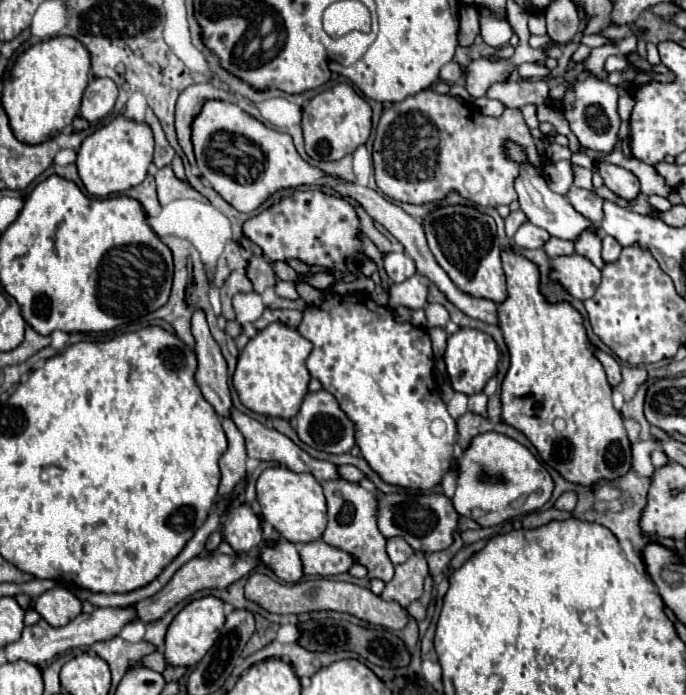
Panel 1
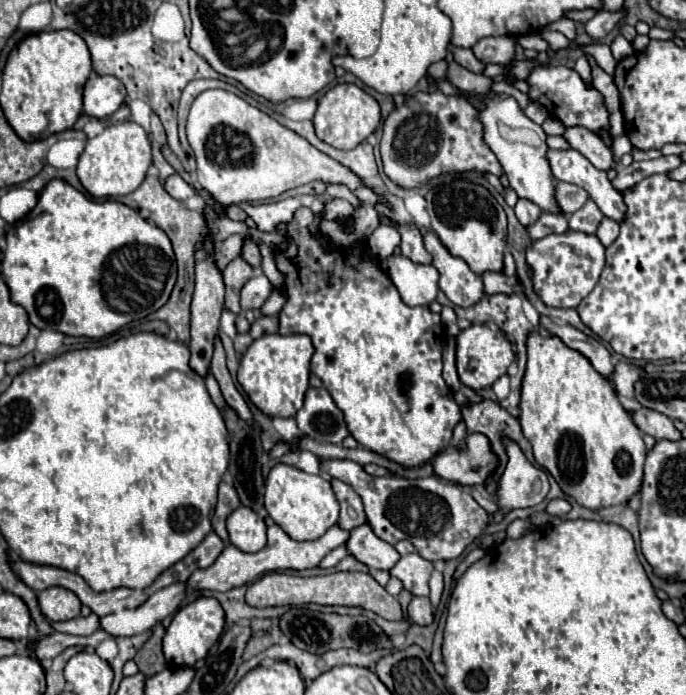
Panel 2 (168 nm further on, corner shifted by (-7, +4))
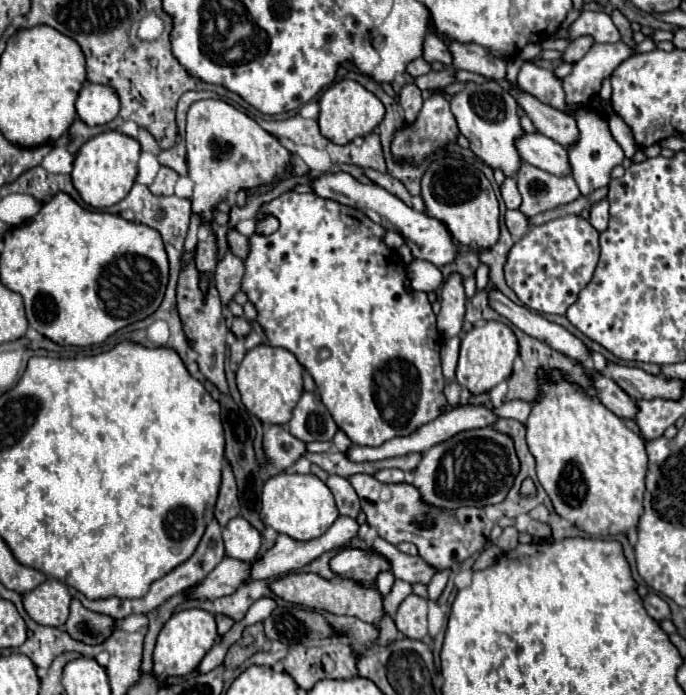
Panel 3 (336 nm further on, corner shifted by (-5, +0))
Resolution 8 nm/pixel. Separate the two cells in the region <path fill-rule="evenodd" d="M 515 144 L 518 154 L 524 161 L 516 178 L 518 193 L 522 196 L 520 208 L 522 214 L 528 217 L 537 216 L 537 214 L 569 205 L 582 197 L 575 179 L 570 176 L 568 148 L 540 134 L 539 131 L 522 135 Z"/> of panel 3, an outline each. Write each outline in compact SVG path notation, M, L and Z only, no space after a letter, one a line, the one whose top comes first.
M539 131L522 135L515 144L524 163L555 176L571 175L568 148Z
M522 163L516 181L518 193L522 196L520 210L528 217L559 209L582 197L570 175L555 176L529 163Z

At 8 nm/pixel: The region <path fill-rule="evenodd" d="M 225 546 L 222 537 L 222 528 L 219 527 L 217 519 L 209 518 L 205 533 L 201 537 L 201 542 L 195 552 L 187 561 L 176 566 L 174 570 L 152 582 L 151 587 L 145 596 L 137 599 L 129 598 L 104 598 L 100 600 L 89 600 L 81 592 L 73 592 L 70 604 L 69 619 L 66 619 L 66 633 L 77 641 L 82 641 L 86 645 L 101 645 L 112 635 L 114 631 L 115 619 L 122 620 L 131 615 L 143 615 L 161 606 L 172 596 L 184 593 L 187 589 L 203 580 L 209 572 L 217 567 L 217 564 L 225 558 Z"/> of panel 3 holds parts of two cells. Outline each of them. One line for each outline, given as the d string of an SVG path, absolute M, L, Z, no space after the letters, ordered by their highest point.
M213 517L209 518L205 533L201 537L201 542L197 546L195 552L191 555L187 561L181 565L176 566L174 570L152 582L151 587L145 596L137 599L129 598L104 598L100 600L89 600L86 596L83 596L81 592L73 592L72 599L79 600L84 607L88 607L89 610L97 611L99 614L105 614L111 616L111 618L122 620L131 615L143 615L153 610L156 610L158 606L161 606L164 602L169 600L172 596L180 593L184 593L187 589L203 580L209 572L217 567L217 564L225 558L225 546L222 537L222 528L219 527L217 519Z
M72 599L66 633L86 645L101 645L112 635L115 619L84 607L79 600Z

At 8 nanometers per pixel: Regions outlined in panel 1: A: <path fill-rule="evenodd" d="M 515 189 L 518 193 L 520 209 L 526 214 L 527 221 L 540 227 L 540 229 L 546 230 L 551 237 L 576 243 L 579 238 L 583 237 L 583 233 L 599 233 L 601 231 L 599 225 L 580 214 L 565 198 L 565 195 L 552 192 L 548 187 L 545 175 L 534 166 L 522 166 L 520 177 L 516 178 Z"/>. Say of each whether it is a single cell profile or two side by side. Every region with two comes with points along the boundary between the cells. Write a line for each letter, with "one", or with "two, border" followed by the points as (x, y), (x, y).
A: one

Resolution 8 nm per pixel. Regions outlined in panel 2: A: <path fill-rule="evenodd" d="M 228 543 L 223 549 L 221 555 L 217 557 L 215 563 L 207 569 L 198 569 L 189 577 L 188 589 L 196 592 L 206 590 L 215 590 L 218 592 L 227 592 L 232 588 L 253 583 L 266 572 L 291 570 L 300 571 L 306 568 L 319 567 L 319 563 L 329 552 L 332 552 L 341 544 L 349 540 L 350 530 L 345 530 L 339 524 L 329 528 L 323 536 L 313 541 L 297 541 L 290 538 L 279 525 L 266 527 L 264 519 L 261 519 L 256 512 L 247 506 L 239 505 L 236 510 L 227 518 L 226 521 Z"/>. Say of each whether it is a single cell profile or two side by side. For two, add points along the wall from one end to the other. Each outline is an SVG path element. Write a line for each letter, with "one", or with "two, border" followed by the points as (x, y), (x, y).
A: two, border (267, 528), (265, 530), (266, 542), (257, 551), (243, 551), (232, 543), (228, 543)

